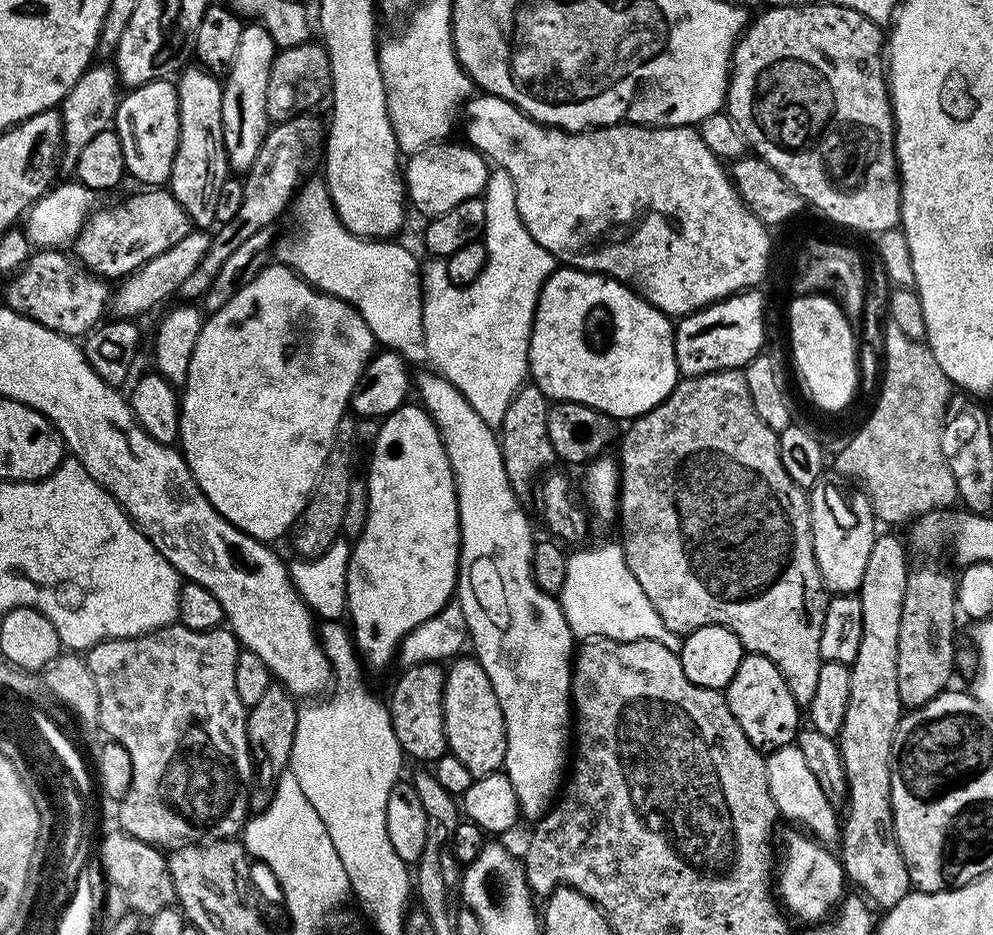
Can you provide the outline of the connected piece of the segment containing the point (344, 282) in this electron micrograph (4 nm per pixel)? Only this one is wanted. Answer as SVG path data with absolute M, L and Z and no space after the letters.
M323 179L301 184L287 213L284 237L274 244L274 256L281 264L304 277L320 292L345 300L360 311L372 336L385 349L398 352L409 365L428 360L424 329L424 294L421 261L408 248L387 239L356 236L338 218L334 202Z

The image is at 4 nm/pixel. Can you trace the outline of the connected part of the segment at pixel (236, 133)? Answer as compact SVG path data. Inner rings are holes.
M248 22L244 24L242 38L238 38L238 50L223 77L222 94L222 138L228 155L228 166L233 173L243 174L258 158L258 150L264 137L268 135L270 119L267 112L267 79L270 78L271 64L278 49L274 38L261 24Z

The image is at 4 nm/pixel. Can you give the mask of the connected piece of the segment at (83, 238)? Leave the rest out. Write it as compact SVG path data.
M160 186L140 191L144 192L126 197L121 204L112 204L104 209L101 207L76 236L76 259L97 276L131 276L150 258L158 258L162 250L170 250L174 242L182 242L182 238L186 238L190 230L188 215L182 206L178 206L178 198Z

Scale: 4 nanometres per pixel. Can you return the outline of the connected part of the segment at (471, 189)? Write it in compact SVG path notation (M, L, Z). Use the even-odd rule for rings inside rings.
M441 142L431 144L421 152L411 153L402 168L406 200L424 215L424 218L435 218L454 210L458 202L480 196L484 191L490 171L489 161L467 143L452 144Z

